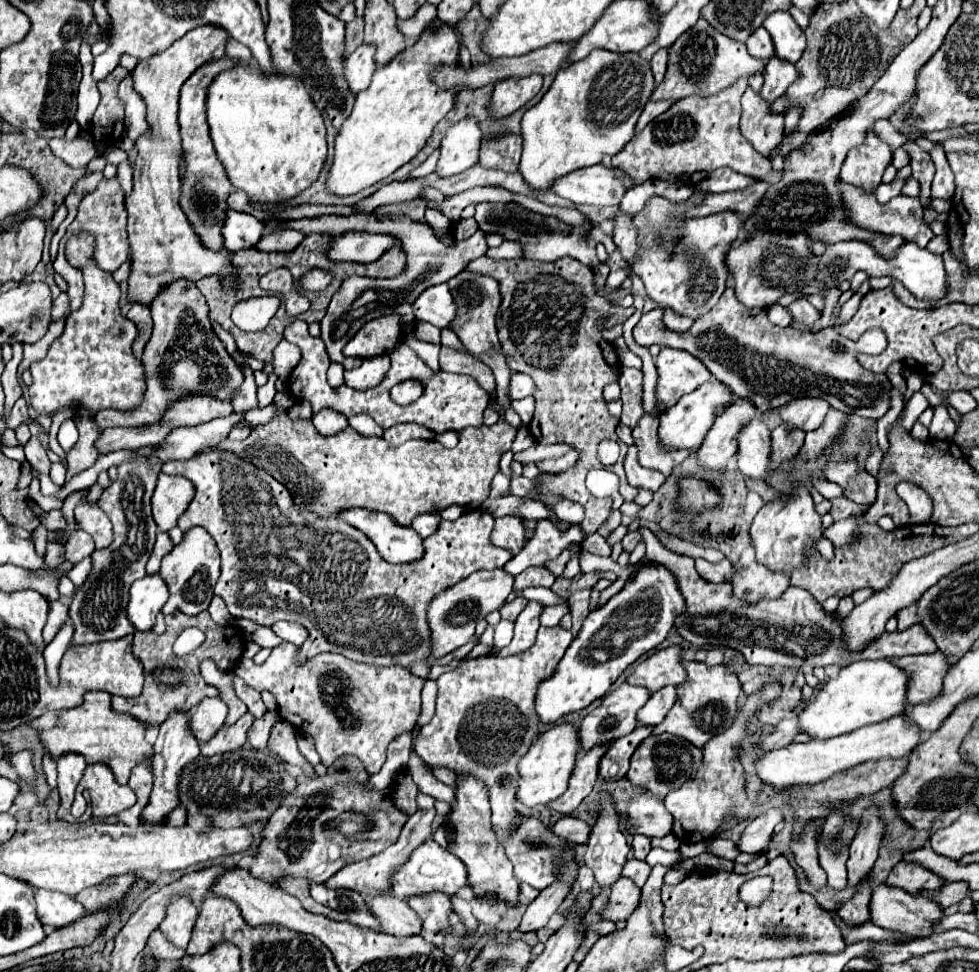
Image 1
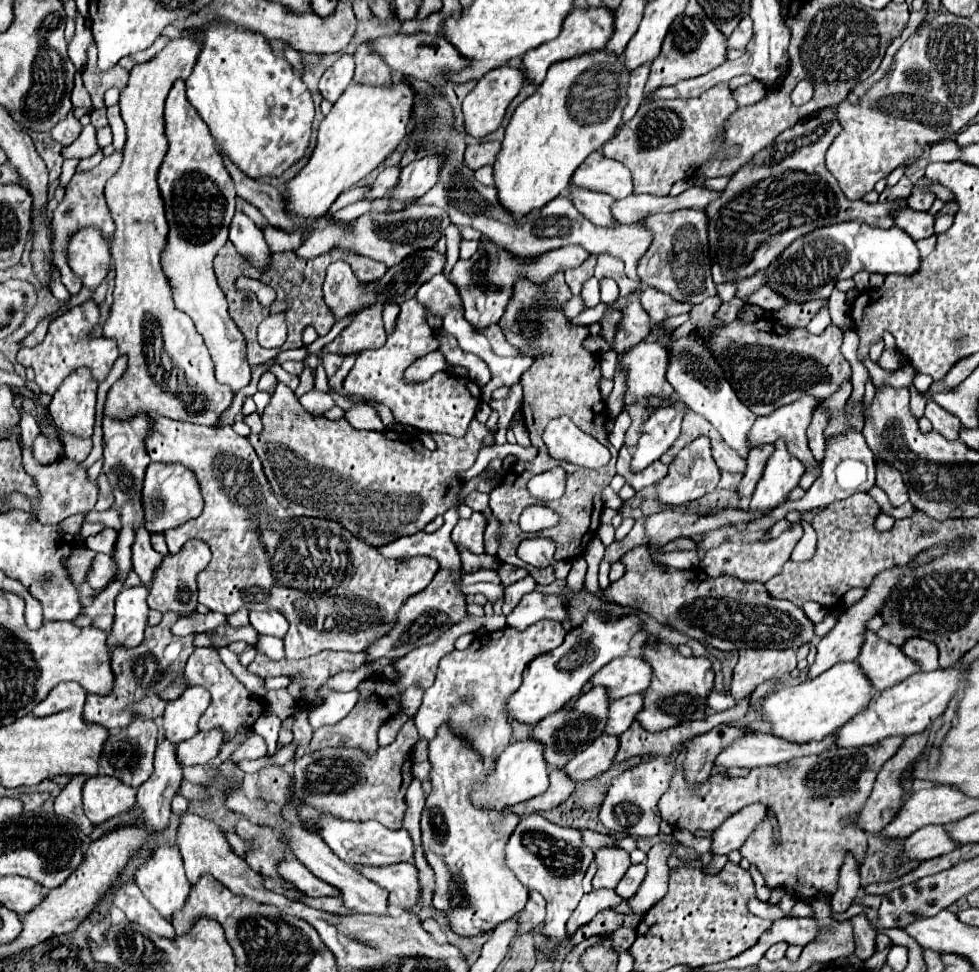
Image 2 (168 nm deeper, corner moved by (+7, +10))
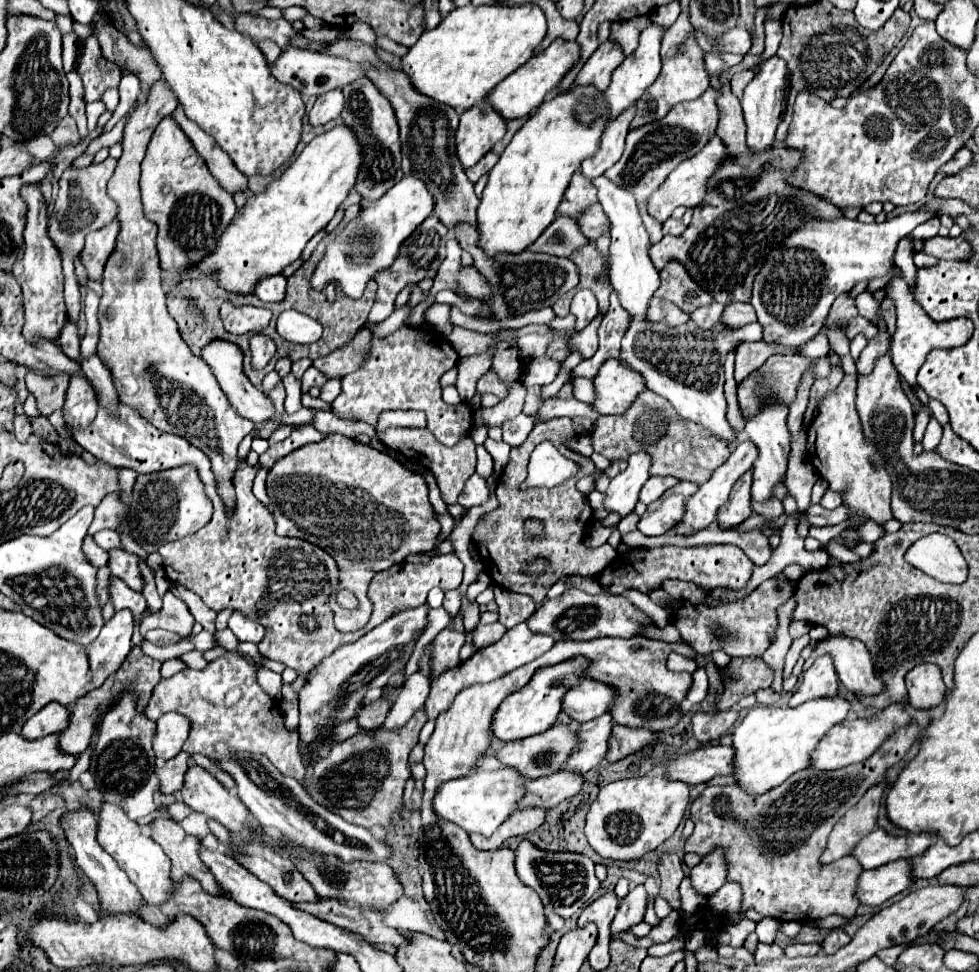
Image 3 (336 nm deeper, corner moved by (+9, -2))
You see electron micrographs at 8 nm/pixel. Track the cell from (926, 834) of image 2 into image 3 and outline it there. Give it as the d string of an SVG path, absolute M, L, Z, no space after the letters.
M912 861L888 863L888 867L878 867L876 871L862 871L856 885L856 899L860 905L882 905L894 895L910 887Z

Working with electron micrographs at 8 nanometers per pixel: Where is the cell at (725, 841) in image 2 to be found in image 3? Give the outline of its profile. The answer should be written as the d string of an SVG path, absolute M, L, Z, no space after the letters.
M714 851L712 855L704 857L702 863L698 863L690 871L692 887L696 893L710 897L716 893L724 883L726 883L726 863L724 863L724 853Z

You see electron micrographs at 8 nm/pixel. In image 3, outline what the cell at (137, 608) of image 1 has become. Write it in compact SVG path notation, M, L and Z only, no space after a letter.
M128 609L118 611L110 621L104 623L98 639L88 649L92 685L100 687L108 675L120 669L132 645L134 619Z

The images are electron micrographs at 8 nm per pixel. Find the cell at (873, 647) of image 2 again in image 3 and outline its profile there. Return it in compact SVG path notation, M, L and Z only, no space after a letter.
M828 637L824 641L818 641L814 647L816 657L824 653L832 657L838 679L850 693L880 693L882 683L872 669L872 657L868 655L864 643L848 637Z

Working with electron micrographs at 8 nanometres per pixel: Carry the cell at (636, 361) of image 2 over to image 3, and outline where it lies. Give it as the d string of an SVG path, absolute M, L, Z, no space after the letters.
M608 359L596 373L594 379L596 399L592 401L594 411L600 415L620 415L624 413L636 395L646 389L644 379L628 367L620 367L616 359Z

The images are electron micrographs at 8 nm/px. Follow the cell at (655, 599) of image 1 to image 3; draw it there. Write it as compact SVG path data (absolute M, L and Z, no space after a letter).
M580 659L580 663L562 663L560 667L544 667L536 671L528 687L514 691L500 703L500 707L492 717L492 727L490 727L492 735L508 743L508 741L532 737L550 729L560 713L560 699L564 697L564 691L582 681L582 677L576 675L576 671L584 671L584 659Z

